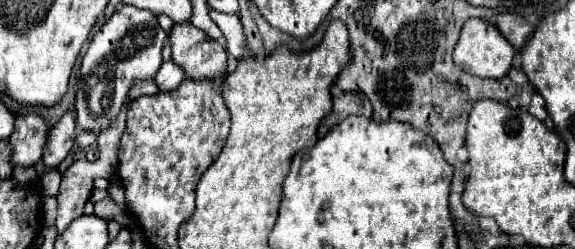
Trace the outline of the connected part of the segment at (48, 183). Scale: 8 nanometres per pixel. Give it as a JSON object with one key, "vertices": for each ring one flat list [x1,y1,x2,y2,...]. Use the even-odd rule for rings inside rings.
{"vertices":[[49,170,41,178,41,192,45,196,57,196,59,194,59,182,61,182,61,174,57,170]]}

